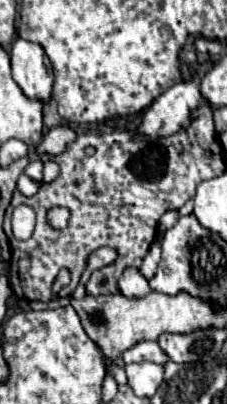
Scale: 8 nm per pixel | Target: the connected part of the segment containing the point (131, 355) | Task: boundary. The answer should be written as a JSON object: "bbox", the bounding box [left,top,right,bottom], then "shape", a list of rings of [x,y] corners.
{"bbox":[124,341,168,365],"shape":[[[142,341],[136,343],[134,347],[130,347],[124,353],[124,363],[136,363],[136,361],[152,361],[152,363],[160,363],[164,365],[168,361],[168,357],[162,353],[162,349],[158,347],[156,341]]]}

